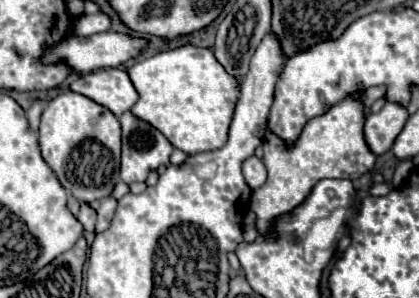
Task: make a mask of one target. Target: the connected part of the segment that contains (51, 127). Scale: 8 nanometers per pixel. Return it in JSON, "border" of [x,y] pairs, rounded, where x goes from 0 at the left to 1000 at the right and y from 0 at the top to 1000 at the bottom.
{"border":[[[174,305],[136,319],[98,386],[93,493],[141,614],[189,681],[217,681],[270,648],[270,628],[284,607],[289,419],[260,366]]]}

